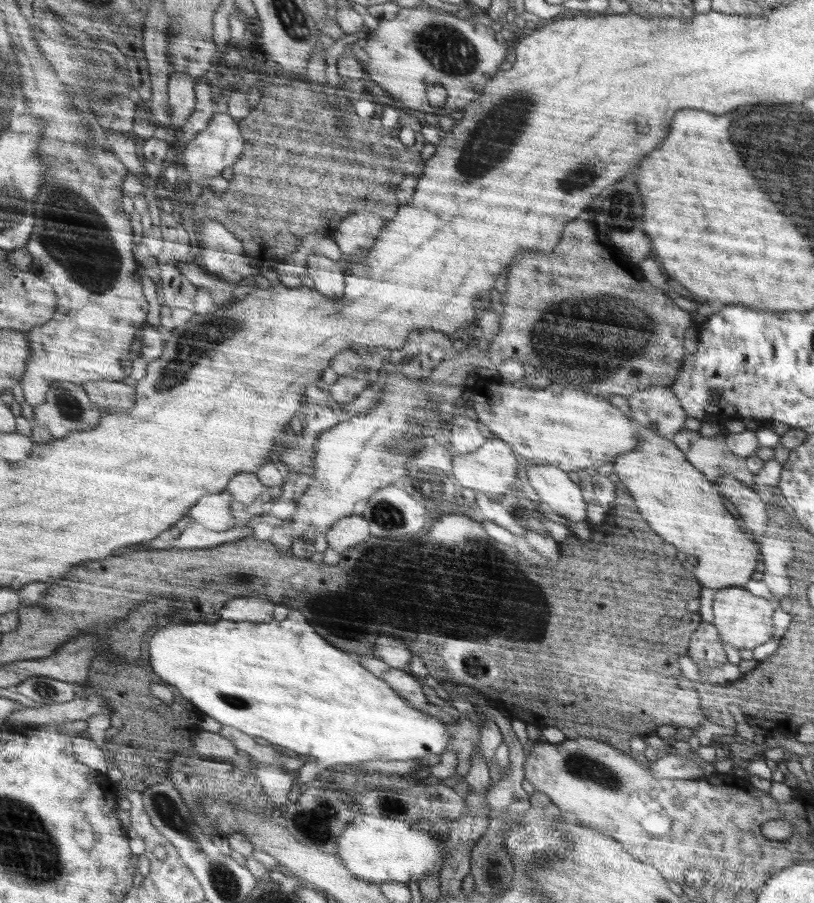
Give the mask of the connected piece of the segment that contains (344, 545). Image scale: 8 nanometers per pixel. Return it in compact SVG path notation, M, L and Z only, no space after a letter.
M359 515L342 518L326 532L329 548L341 554L370 537L368 522Z

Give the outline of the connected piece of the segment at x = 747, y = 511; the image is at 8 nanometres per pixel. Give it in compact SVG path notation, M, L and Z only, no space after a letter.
M726 475L714 482L730 502L734 502L738 514L746 523L746 530L750 533L762 536L769 524L766 515L766 504L760 499L760 495L743 482L733 476Z

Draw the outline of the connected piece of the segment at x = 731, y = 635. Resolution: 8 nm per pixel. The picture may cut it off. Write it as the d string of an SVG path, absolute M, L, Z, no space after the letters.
M729 587L717 590L713 599L712 612L713 625L719 637L724 642L729 642L737 649L754 650L756 646L768 642L774 634L773 612L776 606L768 598L758 597L743 587Z

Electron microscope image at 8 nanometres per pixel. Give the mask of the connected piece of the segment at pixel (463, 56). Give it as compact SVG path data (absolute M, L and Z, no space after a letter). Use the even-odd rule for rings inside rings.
M427 3L412 8L401 8L394 18L380 20L378 28L372 33L372 39L367 39L364 50L369 56L365 65L367 79L376 82L397 101L400 100L398 106L418 108L422 113L436 116L451 114L452 110L464 111L466 105L477 101L485 86L503 72L502 66L510 62L510 54L514 54L514 48L510 48L508 52L508 44L498 42L494 30L488 28L487 24L460 19L455 13L436 10ZM436 85L444 86L448 92L448 102L444 104L444 108L432 108L426 100L426 90Z

